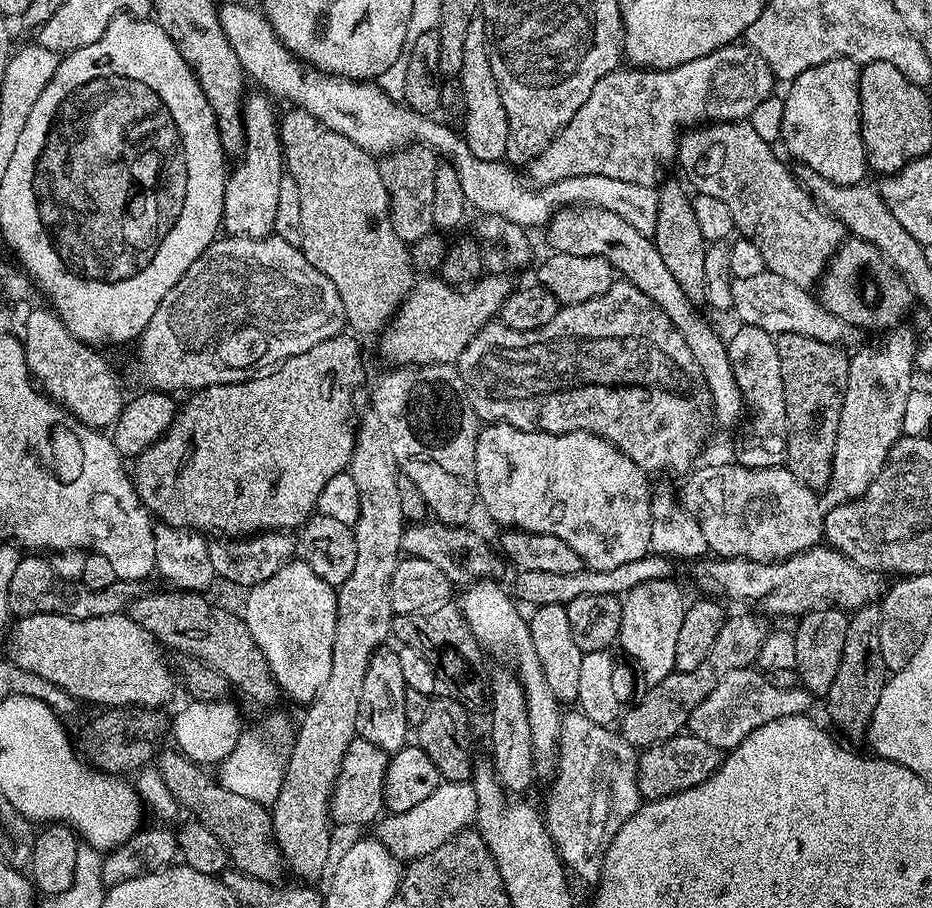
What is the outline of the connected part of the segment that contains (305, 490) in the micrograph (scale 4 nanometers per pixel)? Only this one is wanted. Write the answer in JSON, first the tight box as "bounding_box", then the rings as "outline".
{"bounding_box":[131,334,360,538],"outline":[[[341,334],[333,340],[318,342],[318,346],[306,350],[306,354],[298,354],[283,361],[259,378],[243,380],[237,384],[215,384],[193,391],[189,395],[192,397],[185,404],[179,405],[174,422],[164,431],[164,435],[158,437],[143,454],[135,457],[133,464],[136,465],[131,465],[132,485],[149,513],[169,528],[182,528],[201,534],[216,532],[212,534],[219,534],[224,538],[243,538],[261,532],[283,532],[296,527],[299,529],[307,524],[322,490],[326,490],[330,478],[341,475],[347,469],[356,445],[357,429],[354,427],[354,420],[352,424],[352,388],[360,384],[360,348],[351,338],[353,339],[351,335]]]}

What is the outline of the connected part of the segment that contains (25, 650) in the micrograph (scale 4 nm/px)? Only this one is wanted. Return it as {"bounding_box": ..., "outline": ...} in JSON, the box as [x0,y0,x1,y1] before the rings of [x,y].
{"bounding_box":[7,612,178,710],"outline":[[[39,612],[19,617],[8,634],[7,659],[22,666],[22,670],[30,670],[30,674],[38,674],[38,678],[46,678],[46,682],[54,682],[54,686],[66,690],[66,694],[78,702],[89,700],[92,704],[109,708],[139,706],[160,710],[171,698],[172,691],[178,688],[177,677],[173,669],[172,672],[168,669],[160,643],[127,614],[75,620],[57,612]]]}

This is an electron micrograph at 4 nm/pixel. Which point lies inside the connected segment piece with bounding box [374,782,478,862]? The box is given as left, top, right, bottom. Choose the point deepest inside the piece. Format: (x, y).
(452, 808)

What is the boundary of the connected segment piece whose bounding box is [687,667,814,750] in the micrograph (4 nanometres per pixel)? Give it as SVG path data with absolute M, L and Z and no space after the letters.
M755 667L730 670L702 698L702 702L690 714L687 731L693 736L702 738L702 742L710 742L710 746L721 750L731 750L742 743L750 733L758 730L768 722L787 716L803 716L814 703L814 697L804 687L794 690L778 690L778 686L770 686L767 675Z

